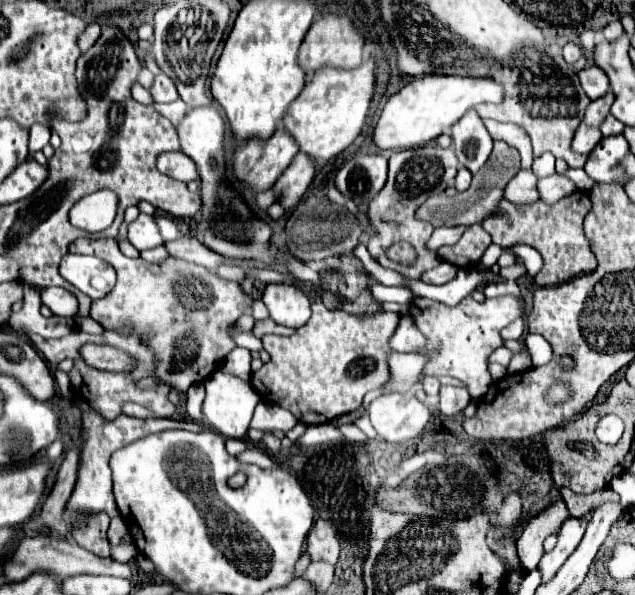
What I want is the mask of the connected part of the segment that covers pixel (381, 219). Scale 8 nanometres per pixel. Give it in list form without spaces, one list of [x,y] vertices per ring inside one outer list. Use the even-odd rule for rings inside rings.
[[[422,147],[422,149],[412,149],[412,151],[400,151],[400,153],[392,153],[390,155],[390,169],[388,169],[388,181],[384,185],[384,189],[376,195],[376,199],[372,199],[370,203],[370,219],[374,229],[366,231],[370,235],[368,241],[368,251],[372,257],[376,257],[376,261],[384,267],[390,267],[394,271],[400,271],[412,279],[420,279],[420,275],[426,269],[436,267],[442,259],[436,253],[430,253],[426,249],[426,241],[430,239],[434,227],[430,223],[424,223],[420,219],[414,217],[414,211],[418,209],[418,205],[422,205],[430,195],[442,193],[456,177],[458,173],[458,159],[454,155],[452,149],[440,149],[440,147]],[[400,241],[408,241],[414,251],[416,251],[416,261],[414,265],[400,265],[396,261],[390,261],[386,257],[386,251]]]

